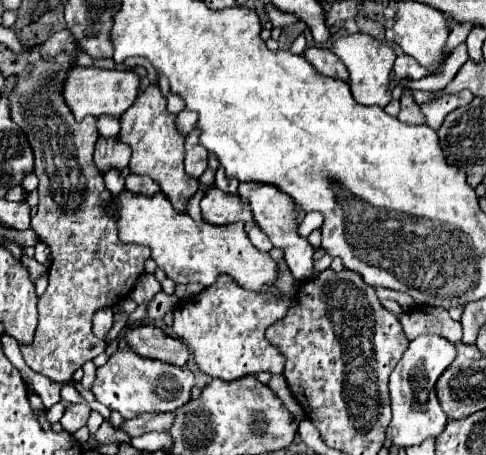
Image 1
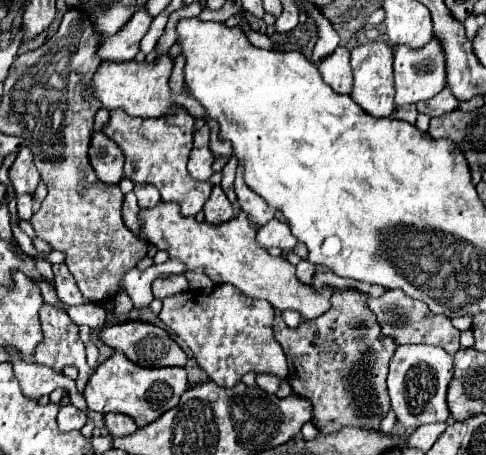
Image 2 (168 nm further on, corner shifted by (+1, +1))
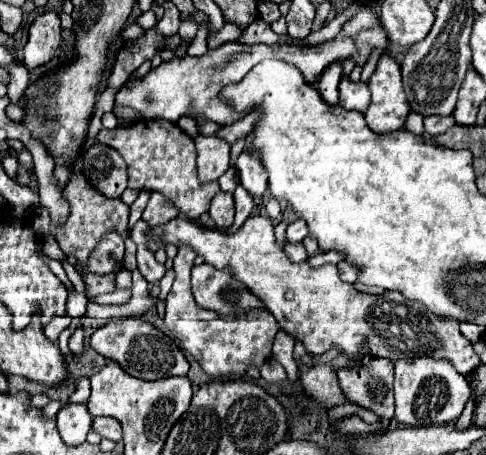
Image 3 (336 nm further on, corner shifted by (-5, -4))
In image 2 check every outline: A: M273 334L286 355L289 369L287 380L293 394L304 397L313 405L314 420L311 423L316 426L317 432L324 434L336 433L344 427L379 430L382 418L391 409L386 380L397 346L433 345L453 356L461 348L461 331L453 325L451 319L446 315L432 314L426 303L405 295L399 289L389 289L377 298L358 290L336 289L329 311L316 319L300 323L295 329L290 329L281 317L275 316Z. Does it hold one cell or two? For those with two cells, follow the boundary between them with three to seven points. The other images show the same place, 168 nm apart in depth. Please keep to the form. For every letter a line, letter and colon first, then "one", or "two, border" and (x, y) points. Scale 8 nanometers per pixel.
A: two, border (369, 296), (366, 299), (367, 308), (375, 317), (379, 329), (396, 346)

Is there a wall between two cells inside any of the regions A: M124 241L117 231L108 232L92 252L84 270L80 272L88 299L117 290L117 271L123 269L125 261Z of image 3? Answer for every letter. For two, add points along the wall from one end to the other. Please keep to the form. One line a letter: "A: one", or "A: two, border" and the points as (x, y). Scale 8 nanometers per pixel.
A: two, border (84, 270), (98, 273), (116, 271)

